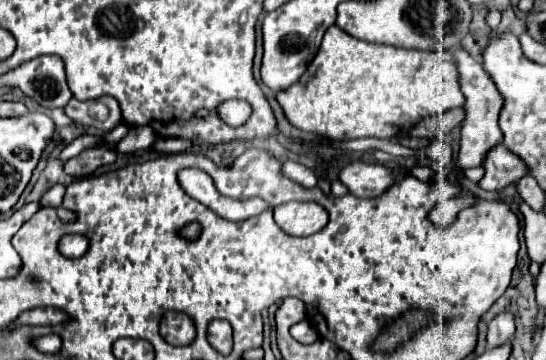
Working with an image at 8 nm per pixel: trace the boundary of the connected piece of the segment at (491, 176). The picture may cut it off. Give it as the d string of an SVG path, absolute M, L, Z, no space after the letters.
M502 143L488 153L484 169L486 173L478 185L486 191L500 191L508 185L514 185L518 177L528 175L526 163L516 153L510 153Z

